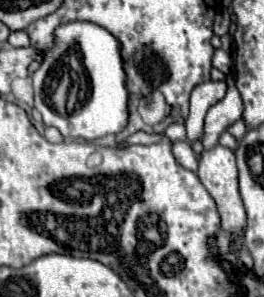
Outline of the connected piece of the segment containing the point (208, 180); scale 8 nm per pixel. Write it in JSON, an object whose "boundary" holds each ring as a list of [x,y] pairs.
{"boundary":[[[216,145],[210,151],[202,151],[200,157],[200,169],[198,169],[198,179],[210,193],[210,197],[216,203],[218,215],[220,215],[220,229],[228,231],[232,235],[232,241],[244,231],[246,227],[246,213],[244,213],[244,203],[240,201],[240,191],[238,191],[238,169],[236,169],[236,157],[230,149]]]}

